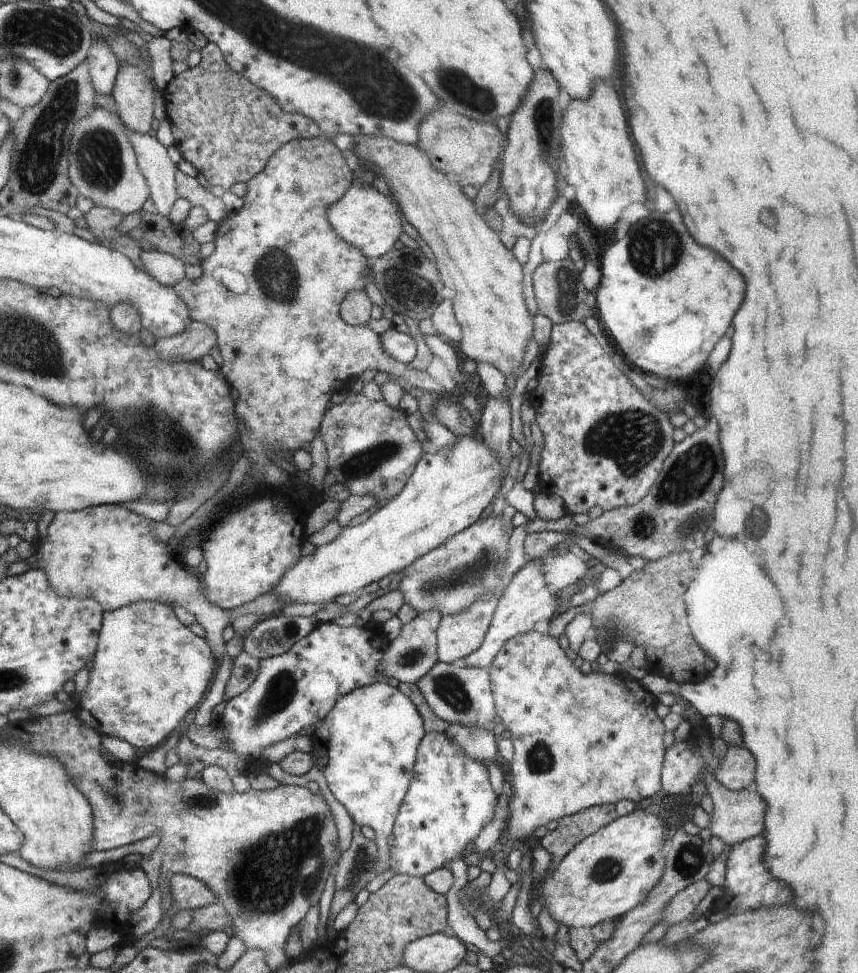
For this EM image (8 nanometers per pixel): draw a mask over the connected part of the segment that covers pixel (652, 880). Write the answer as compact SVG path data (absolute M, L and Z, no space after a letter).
M634 810L603 826L591 837L580 841L556 870L545 873L540 886L534 886L533 898L542 896L543 907L558 924L569 928L600 925L620 919L644 902L650 890L664 874L668 827L661 815Z

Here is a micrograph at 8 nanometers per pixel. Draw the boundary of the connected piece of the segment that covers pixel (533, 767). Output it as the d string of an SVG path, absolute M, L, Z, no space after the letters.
M531 631L524 634L518 634L516 638L512 638L507 645L499 651L498 656L489 667L490 688L492 688L492 696L494 697L494 706L496 706L496 714L500 716L500 720L504 723L506 730L510 731L511 741L514 747L513 757L510 764L510 784L514 794L509 800L510 814L508 823L510 826L512 842L522 842L526 838L530 838L536 828L552 822L559 821L561 818L579 813L594 805L615 805L617 802L629 800L632 802L640 802L644 798L652 798L654 794L658 794L660 786L660 770L662 768L662 758L664 758L664 746L662 746L662 736L664 736L664 726L662 720L656 714L656 702L652 698L652 694L648 694L638 680L632 680L631 676L625 673L608 674L606 671L590 672L582 674L574 668L574 664L568 660L568 656L562 652L558 640L547 632Z

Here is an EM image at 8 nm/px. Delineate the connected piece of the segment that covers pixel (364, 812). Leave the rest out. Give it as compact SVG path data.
M372 683L354 690L352 693L346 694L344 698L338 698L338 702L332 706L332 710L322 718L321 725L314 731L313 747L311 754L314 760L313 764L322 772L326 779L330 792L334 795L334 798L346 808L346 811L352 818L354 823L366 824L372 828L375 832L375 842L378 846L378 858L376 858L376 864L378 864L378 873L382 874L390 869L390 845L388 845L388 837L392 834L392 828L394 828L394 822L396 822L396 816L398 816L398 810L400 810L400 804L406 796L406 790L410 786L410 780L412 780L412 768L414 768L414 762L416 762L416 754L418 754L418 744L424 736L424 722L422 722L422 716L418 714L416 706L412 703L412 700L408 696L404 695L398 687L388 685L388 683Z

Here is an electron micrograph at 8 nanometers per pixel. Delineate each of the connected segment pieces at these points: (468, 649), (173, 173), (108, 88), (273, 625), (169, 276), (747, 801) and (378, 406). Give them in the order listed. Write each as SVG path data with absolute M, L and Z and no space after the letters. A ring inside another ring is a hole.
M494 594L474 602L468 610L446 614L440 619L437 634L437 657L443 663L461 663L483 644L491 626L499 598Z
M126 122L126 132L136 147L140 168L151 186L152 199L162 216L170 217L180 194L178 194L177 172L179 164L168 154L168 148L157 136L134 132Z
M95 39L92 48L89 63L96 90L100 96L113 96L122 62L108 42Z
M248 614L248 616L240 616L233 622L235 633L245 634L243 640L243 651L258 660L281 655L288 652L296 642L304 638L314 627L318 625L315 615L310 616L283 616L265 617L261 619L258 614Z
M154 247L153 250L142 251L141 259L146 270L168 286L175 287L186 278L186 264L174 254Z
M706 769L704 773L705 791L710 795L713 802L712 813L710 814L711 836L720 838L724 844L734 846L749 838L760 836L764 830L764 802L758 792L750 792L750 788L741 791L730 792L728 787L722 786L712 770Z
M350 393L341 404L330 408L324 414L319 432L328 452L327 469L334 476L335 482L344 484L352 495L372 496L379 501L379 505L403 492L411 474L415 472L416 462L422 456L422 444L416 440L416 434L410 428L402 409L394 410L384 399L368 400L362 393Z

